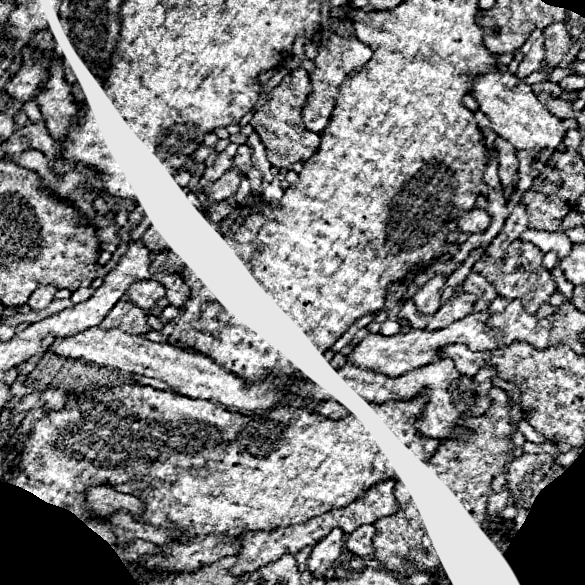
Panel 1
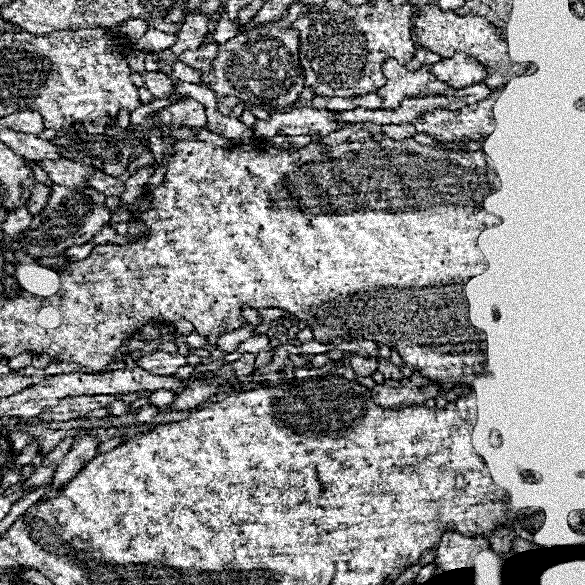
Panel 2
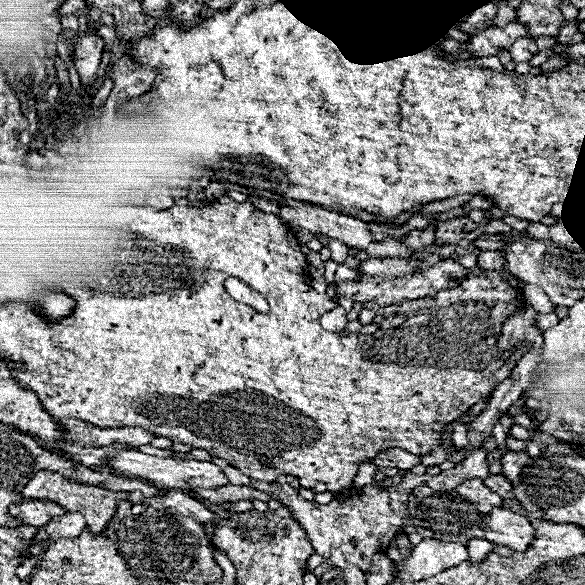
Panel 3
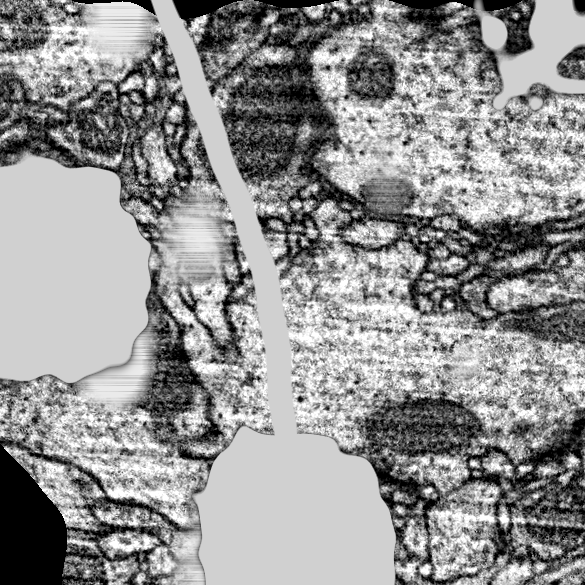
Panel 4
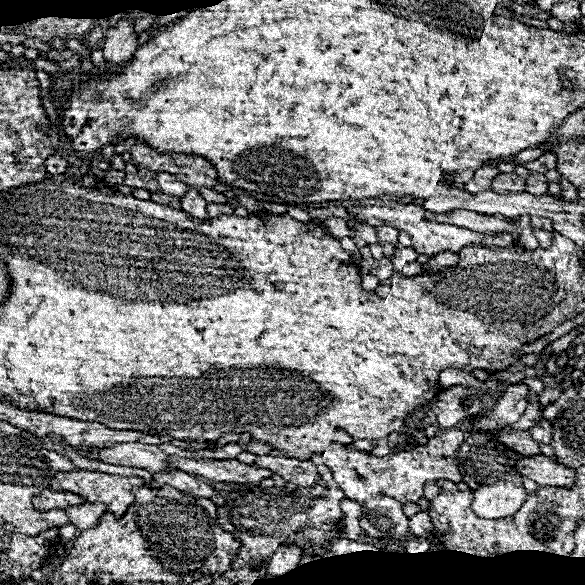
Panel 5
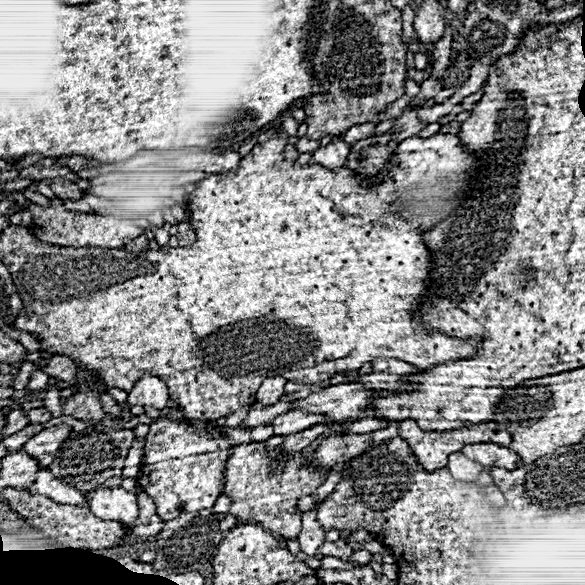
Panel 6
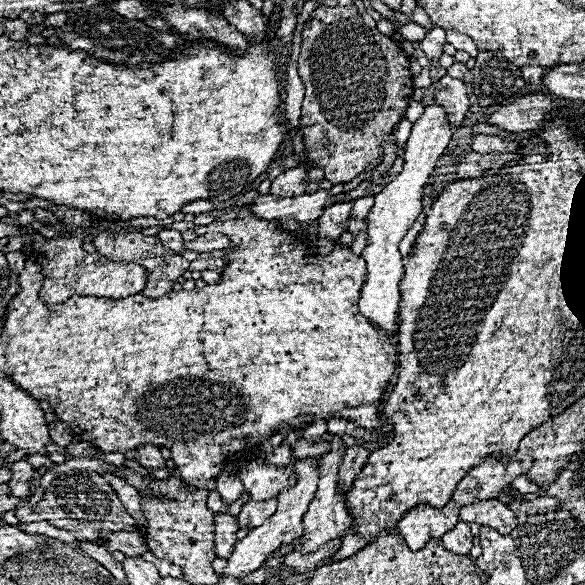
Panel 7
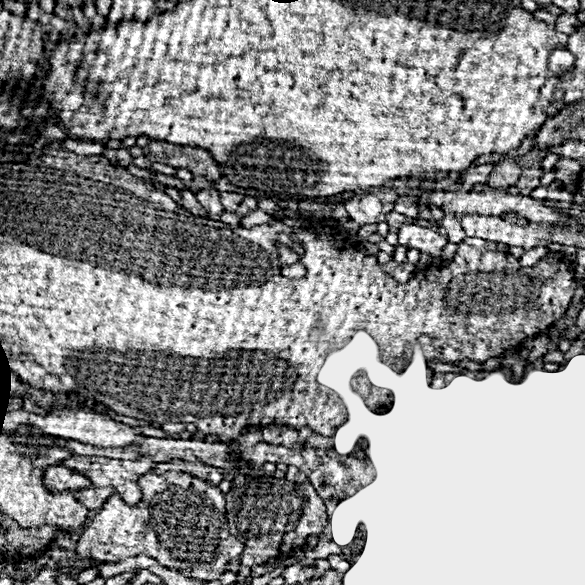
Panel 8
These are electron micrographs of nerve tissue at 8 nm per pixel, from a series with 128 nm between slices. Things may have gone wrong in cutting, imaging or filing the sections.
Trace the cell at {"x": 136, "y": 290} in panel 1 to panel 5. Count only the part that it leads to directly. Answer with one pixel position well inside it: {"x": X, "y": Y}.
{"x": 195, "y": 205}

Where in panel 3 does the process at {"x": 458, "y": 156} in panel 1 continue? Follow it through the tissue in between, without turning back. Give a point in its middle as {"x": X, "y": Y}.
{"x": 286, "y": 401}

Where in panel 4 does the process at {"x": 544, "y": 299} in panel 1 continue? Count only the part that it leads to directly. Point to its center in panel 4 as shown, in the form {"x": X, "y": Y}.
{"x": 464, "y": 534}

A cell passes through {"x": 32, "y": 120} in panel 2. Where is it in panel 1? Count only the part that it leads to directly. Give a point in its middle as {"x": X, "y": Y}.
{"x": 583, "y": 262}

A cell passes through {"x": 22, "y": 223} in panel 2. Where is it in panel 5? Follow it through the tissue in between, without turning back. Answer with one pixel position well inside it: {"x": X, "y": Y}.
{"x": 550, "y": 412}

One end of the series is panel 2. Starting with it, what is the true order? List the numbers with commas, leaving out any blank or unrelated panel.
2, 8, 5, 3, 6, 4, 7, 1

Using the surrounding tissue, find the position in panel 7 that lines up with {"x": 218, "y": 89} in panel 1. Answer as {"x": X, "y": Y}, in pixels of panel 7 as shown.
{"x": 151, "y": 187}

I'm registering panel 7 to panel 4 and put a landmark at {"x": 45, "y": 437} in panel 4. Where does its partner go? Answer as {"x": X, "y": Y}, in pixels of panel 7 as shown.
{"x": 558, "y": 392}

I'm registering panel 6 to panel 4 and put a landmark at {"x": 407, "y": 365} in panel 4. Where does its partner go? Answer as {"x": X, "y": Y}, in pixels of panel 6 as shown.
{"x": 217, "y": 290}

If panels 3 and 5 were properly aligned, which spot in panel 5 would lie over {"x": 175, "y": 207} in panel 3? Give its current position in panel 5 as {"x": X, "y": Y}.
{"x": 214, "y": 213}

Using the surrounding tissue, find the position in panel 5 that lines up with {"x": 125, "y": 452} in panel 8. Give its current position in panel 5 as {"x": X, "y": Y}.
{"x": 107, "y": 467}

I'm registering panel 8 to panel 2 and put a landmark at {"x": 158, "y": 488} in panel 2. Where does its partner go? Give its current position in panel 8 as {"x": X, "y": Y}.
{"x": 423, "y": 109}

